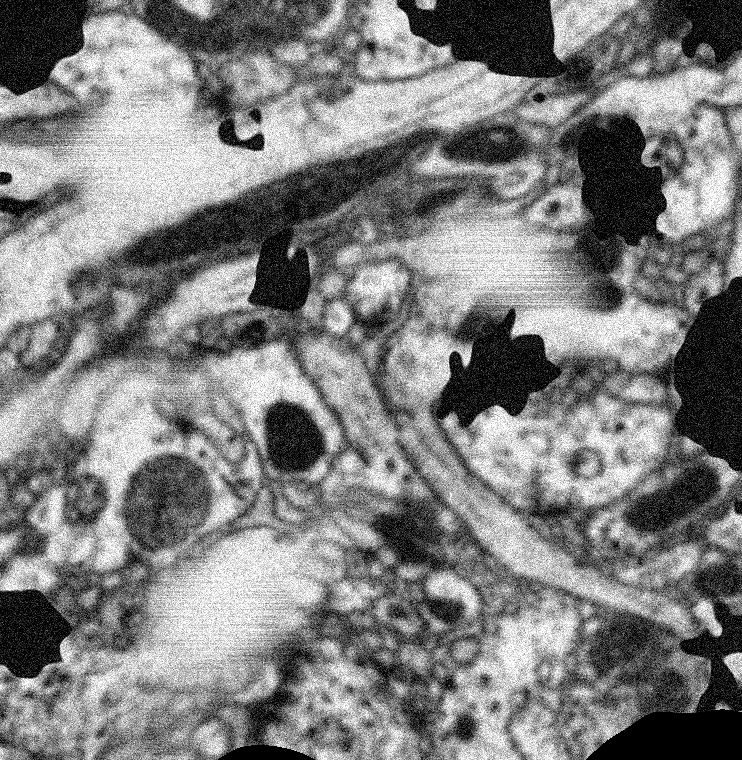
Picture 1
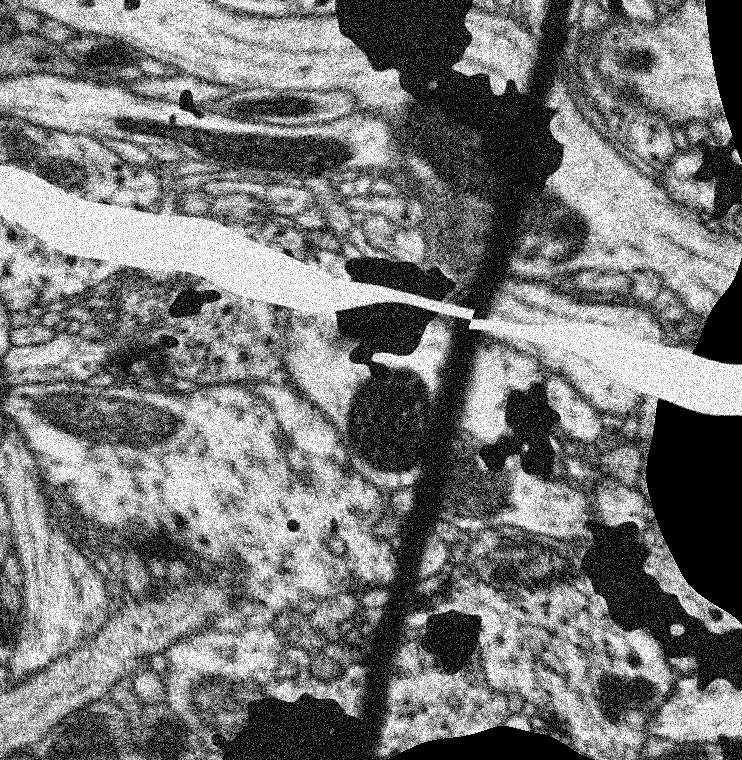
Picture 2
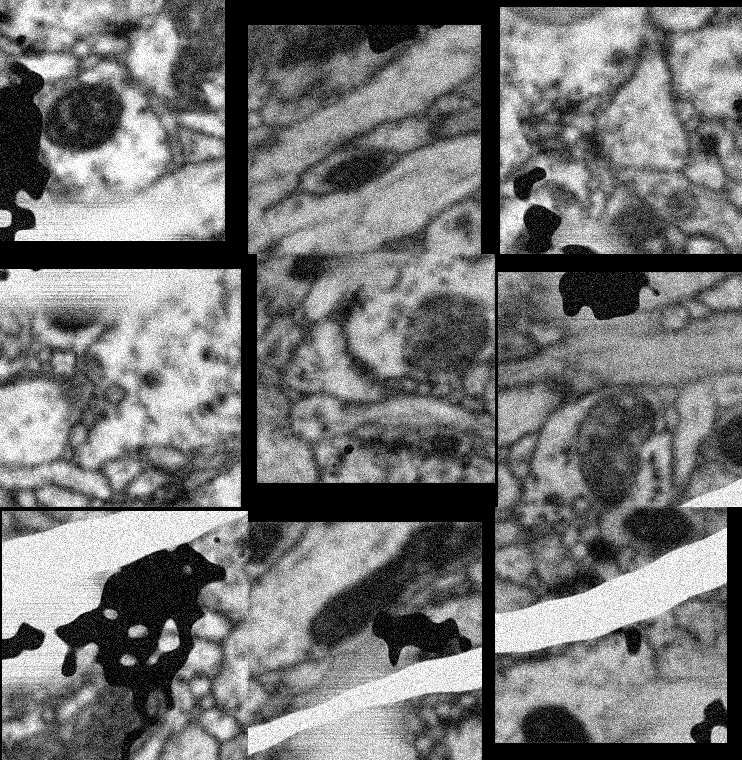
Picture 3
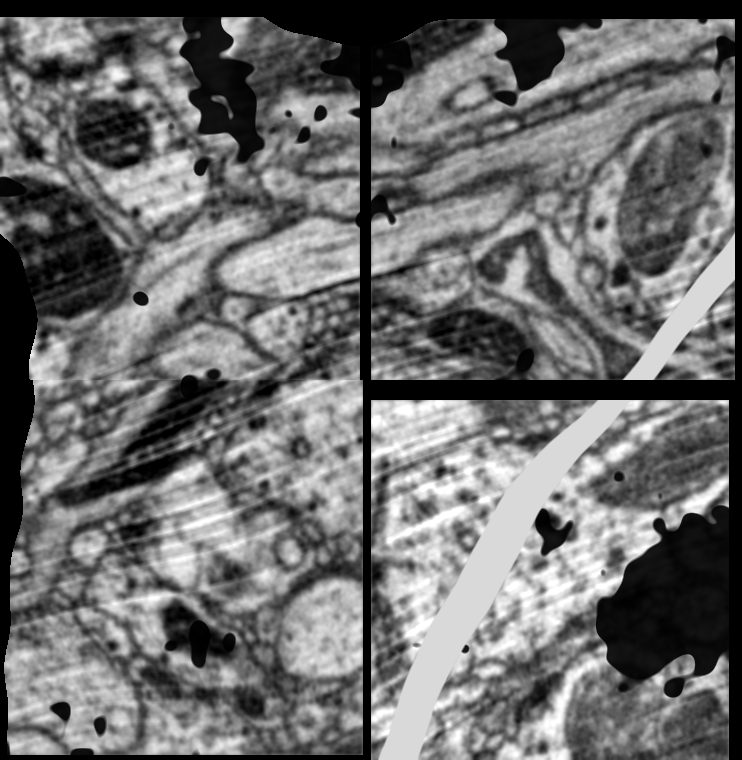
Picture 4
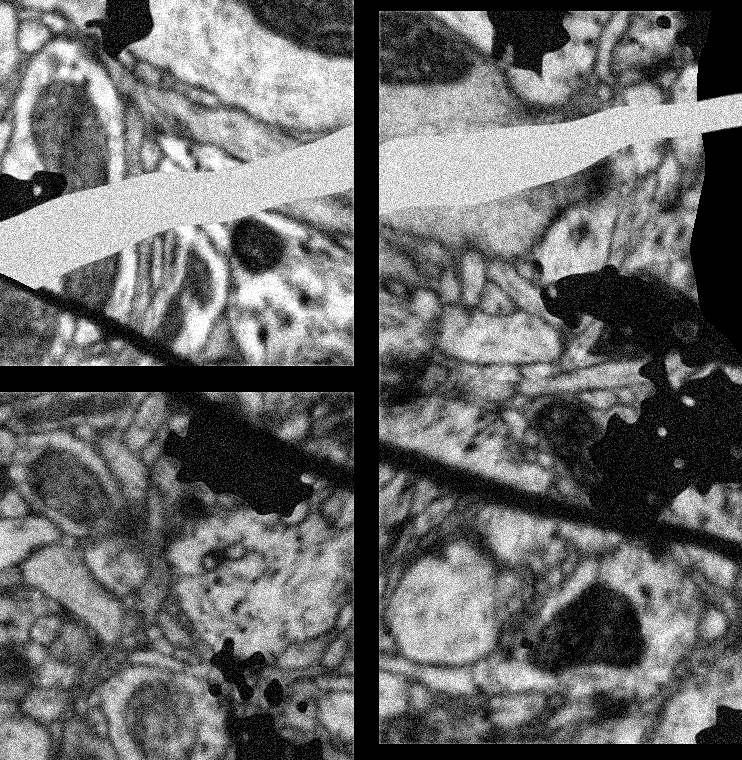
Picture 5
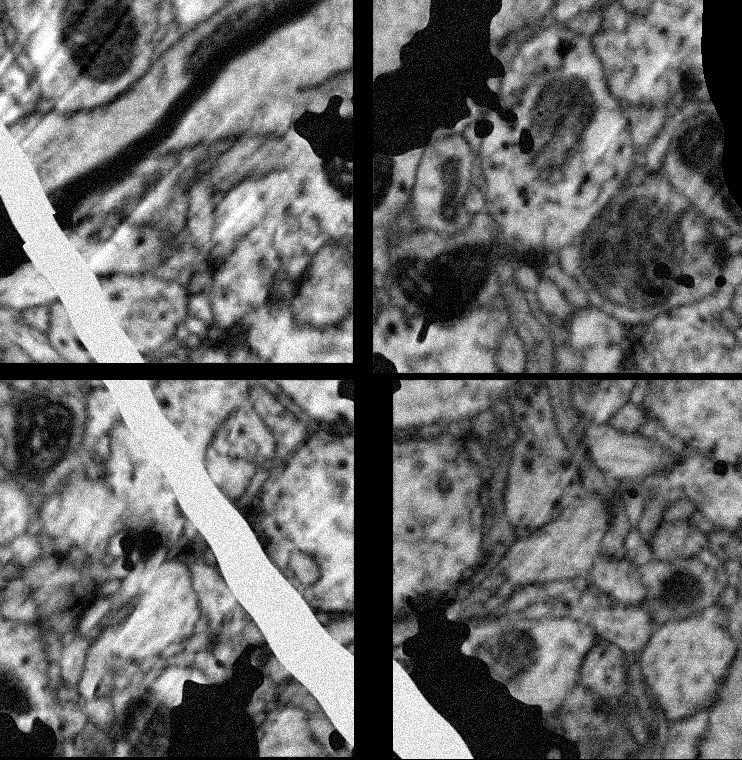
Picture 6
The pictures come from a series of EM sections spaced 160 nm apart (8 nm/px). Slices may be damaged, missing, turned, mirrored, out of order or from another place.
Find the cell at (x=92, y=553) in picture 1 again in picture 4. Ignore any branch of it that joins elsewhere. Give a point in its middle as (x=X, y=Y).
(x=195, y=538)

